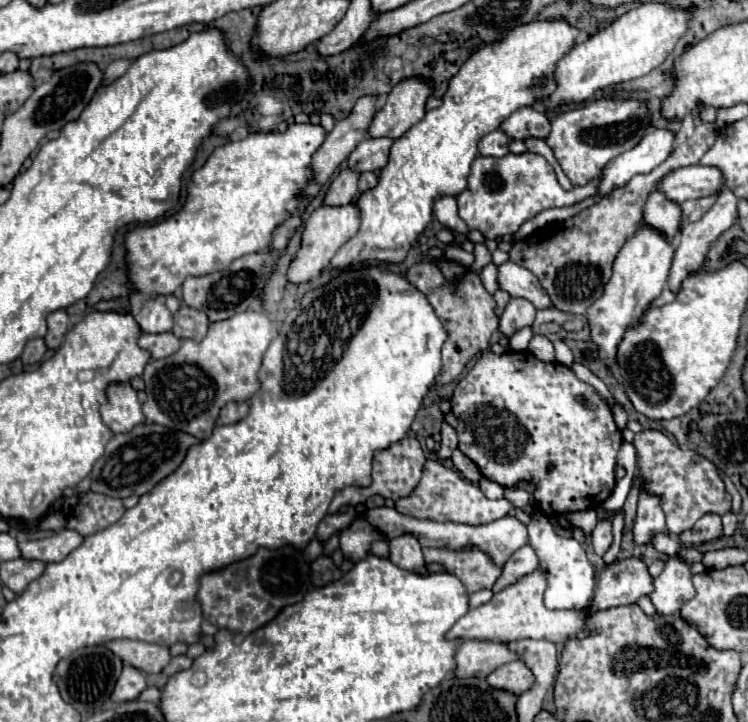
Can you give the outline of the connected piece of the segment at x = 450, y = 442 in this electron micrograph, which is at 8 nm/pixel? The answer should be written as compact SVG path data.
M442 421L442 441L440 441L440 459L450 459L452 451L458 447L458 437L456 437L456 429L450 427L446 421Z

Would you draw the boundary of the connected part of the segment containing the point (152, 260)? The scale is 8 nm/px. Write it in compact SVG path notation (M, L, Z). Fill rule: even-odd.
M294 123L288 125L284 133L252 133L246 139L216 147L204 167L194 171L182 211L152 227L136 227L126 235L126 263L132 285L140 293L172 295L188 275L208 275L222 271L228 267L228 263L242 255L266 251L272 243L274 231L300 207L300 197L314 179L312 155L320 149L324 139L326 131L322 125Z

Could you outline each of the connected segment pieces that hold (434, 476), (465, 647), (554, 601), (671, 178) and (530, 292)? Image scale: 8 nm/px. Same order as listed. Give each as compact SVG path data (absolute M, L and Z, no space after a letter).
M426 461L424 475L412 495L398 499L396 509L402 515L410 515L416 519L432 519L442 523L464 523L464 525L484 525L492 523L504 515L508 515L514 505L508 499L486 499L480 487L468 479L464 479L460 473L456 473L452 467L442 465L440 461Z
M468 639L458 647L456 663L458 677L488 677L496 667L516 661L520 655L502 641Z
M540 509L534 511L528 523L530 545L538 553L540 569L546 571L548 589L544 593L544 605L548 609L584 609L594 595L594 567L590 565L586 551L574 537L564 537L552 525L552 519Z
M704 165L676 169L660 183L660 191L664 191L666 197L672 199L674 203L716 195L722 187L724 187L722 171L718 167L704 167Z
M508 261L498 267L498 283L500 289L508 291L512 297L524 297L532 301L536 309L552 309L552 299L528 269Z

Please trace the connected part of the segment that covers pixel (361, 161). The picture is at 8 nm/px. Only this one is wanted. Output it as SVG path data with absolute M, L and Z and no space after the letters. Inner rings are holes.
M370 137L364 139L348 157L348 167L364 173L364 171L380 171L386 167L390 159L390 147L394 139L388 137Z

